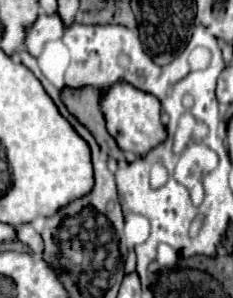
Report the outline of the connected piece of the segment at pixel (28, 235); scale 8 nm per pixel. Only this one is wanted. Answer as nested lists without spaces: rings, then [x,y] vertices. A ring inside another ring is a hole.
[[[30,225],[18,227],[16,233],[18,233],[18,239],[20,239],[22,243],[26,243],[34,253],[42,253],[42,251],[44,251],[44,241],[42,241],[42,237],[40,237]]]

